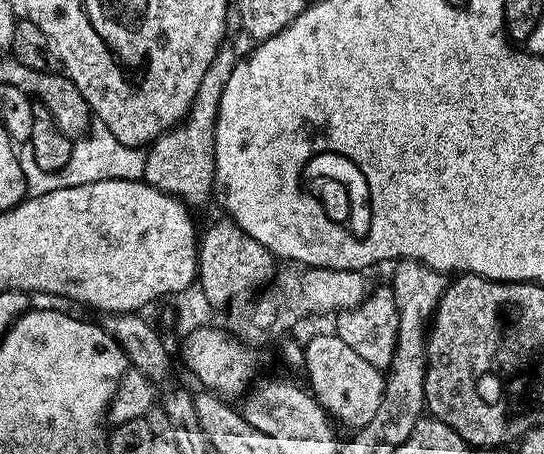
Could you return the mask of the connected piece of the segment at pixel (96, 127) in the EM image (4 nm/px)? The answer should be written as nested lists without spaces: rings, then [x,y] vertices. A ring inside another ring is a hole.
[[[94,119],[87,133],[79,138],[72,148],[69,162],[59,170],[36,169],[37,187],[35,192],[46,195],[61,187],[77,187],[87,183],[98,183],[99,180],[131,179],[138,181],[145,174],[145,153],[140,147],[123,144],[116,140],[114,134],[102,121]]]

